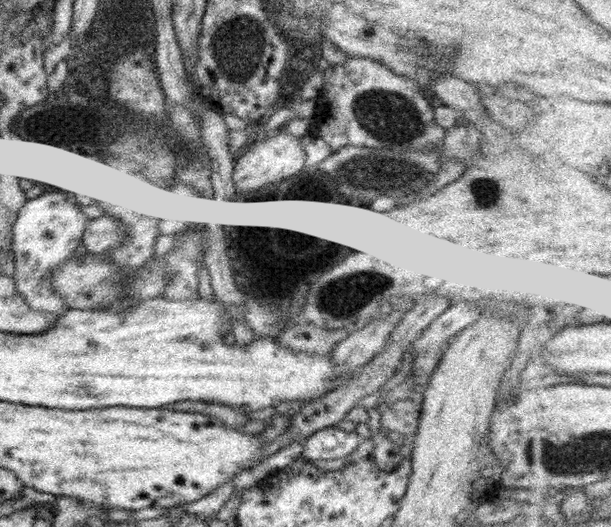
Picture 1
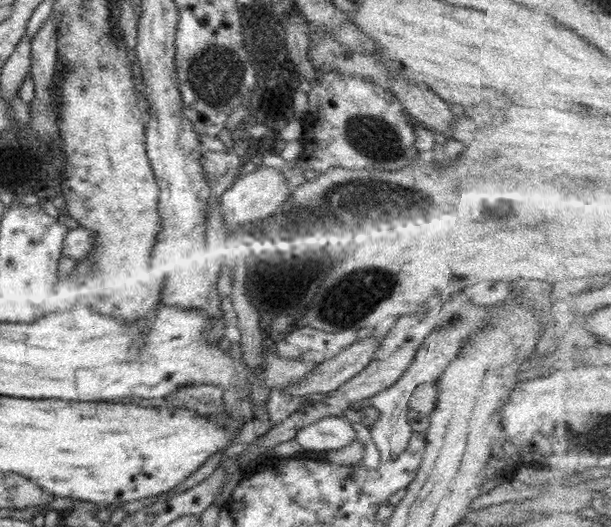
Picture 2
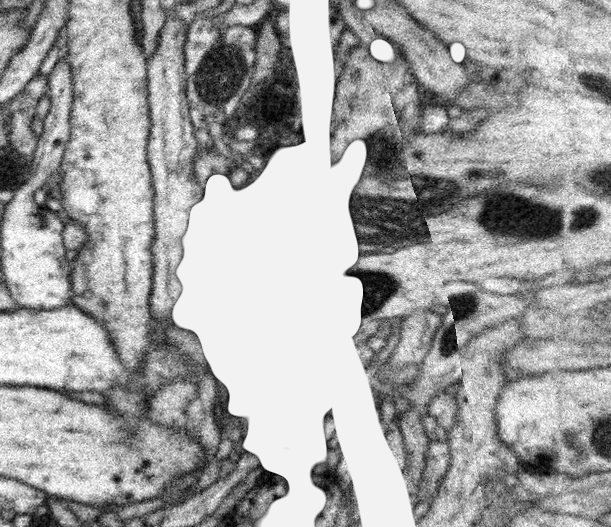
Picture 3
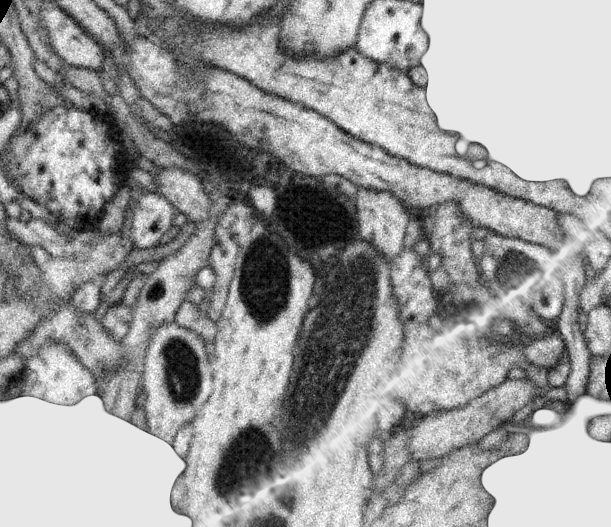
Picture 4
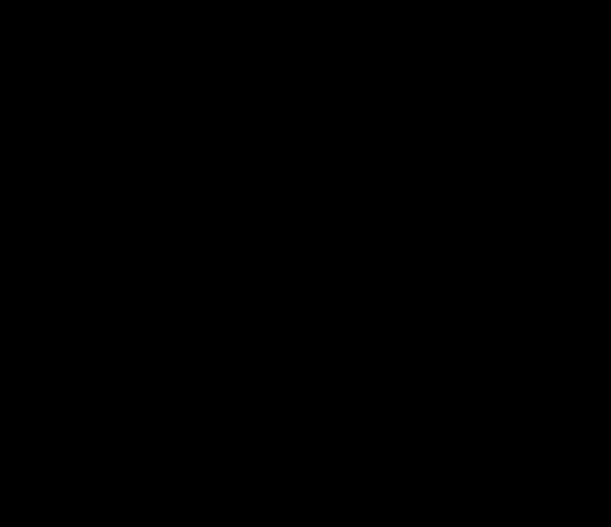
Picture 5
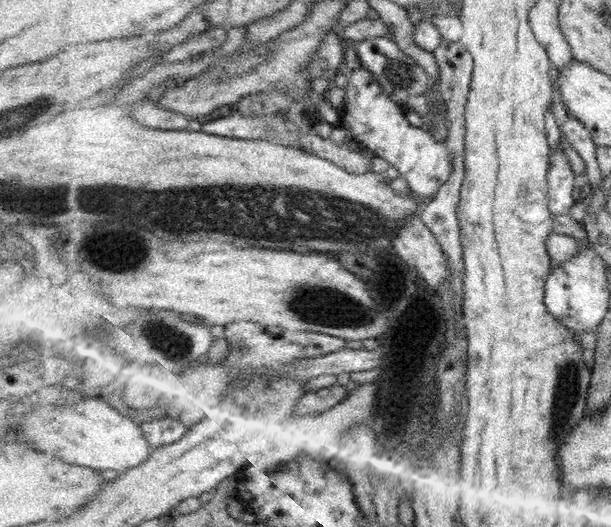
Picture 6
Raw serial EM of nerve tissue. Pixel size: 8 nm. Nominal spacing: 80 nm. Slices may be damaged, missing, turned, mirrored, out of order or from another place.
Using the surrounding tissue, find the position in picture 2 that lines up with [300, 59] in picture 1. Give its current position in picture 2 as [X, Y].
[283, 86]

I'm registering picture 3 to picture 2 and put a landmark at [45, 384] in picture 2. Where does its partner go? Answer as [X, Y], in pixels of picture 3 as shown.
[35, 373]

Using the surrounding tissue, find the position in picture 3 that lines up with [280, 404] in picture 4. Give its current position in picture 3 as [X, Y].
[440, 221]

